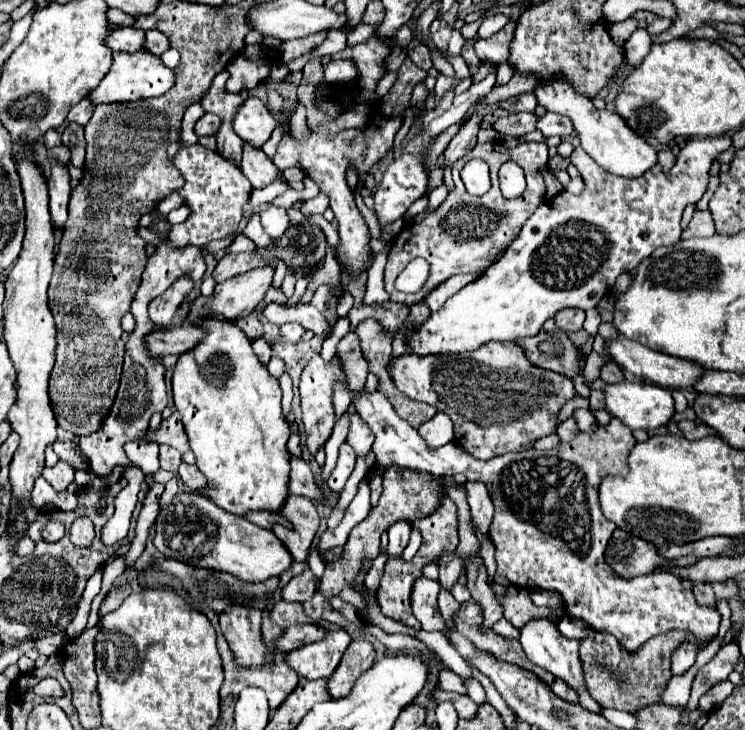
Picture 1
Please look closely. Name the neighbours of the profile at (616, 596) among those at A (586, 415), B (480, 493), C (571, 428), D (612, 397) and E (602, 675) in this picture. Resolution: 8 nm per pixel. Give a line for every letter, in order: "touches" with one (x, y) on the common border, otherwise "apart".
A: touches (590, 430)
B: touches (490, 499)
C: touches (571, 439)
D: touches (622, 423)
E: touches (646, 640)

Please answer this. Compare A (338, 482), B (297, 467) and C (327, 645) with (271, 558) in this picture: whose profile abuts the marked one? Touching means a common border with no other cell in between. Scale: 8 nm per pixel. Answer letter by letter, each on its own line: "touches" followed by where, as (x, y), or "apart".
A: apart
B: apart
C: apart

